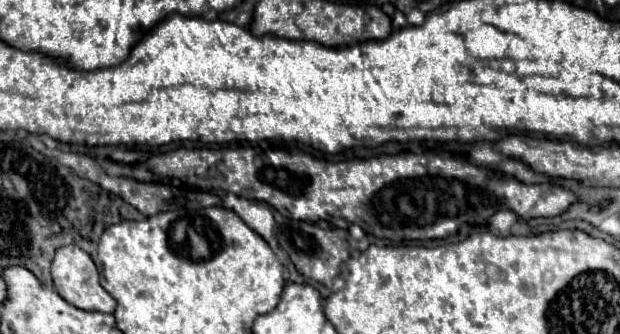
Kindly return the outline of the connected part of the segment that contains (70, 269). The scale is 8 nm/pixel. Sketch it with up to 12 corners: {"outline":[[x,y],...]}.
{"outline":[[76,245],[52,261],[58,295],[78,309],[114,313],[92,257]]}

